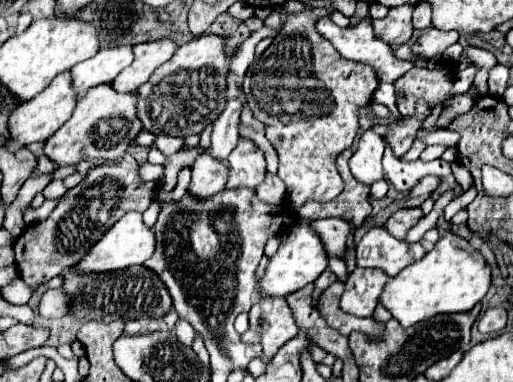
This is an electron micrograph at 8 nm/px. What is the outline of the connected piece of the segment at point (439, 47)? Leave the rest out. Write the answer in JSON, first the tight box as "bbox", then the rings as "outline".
{"bbox":[414,28,458,60],"outline":[[[432,28],[420,36],[418,44],[414,44],[414,52],[430,60],[440,56],[454,42],[458,42],[458,32],[444,32],[444,30]]]}

